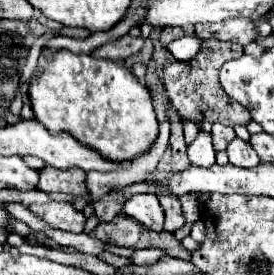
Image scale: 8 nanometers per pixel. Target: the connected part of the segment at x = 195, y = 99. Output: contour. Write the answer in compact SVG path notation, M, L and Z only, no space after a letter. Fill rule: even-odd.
M203 40L201 50L197 56L193 56L189 62L173 62L163 68L165 76L165 88L171 102L171 108L181 114L181 118L193 120L199 130L205 130L205 124L199 124L199 110L213 116L215 122L235 126L235 124L247 124L251 120L251 114L245 106L231 100L225 90L219 84L219 70L229 58L239 58L243 54L243 46L233 42L221 42L221 40Z

